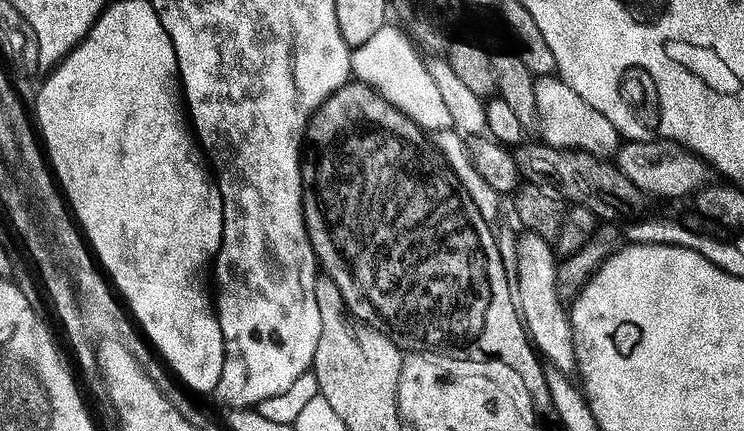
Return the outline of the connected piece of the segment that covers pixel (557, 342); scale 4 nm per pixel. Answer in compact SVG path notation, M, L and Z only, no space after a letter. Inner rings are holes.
M524 234L516 252L516 276L520 279L518 311L535 347L551 367L572 374L576 367L576 343L572 337L572 317L558 296L558 256L553 245L542 237Z

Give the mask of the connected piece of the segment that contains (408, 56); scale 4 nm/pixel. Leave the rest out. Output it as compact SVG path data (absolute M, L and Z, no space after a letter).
M394 24L384 25L365 46L353 51L353 75L357 81L372 87L395 108L402 110L424 131L433 134L453 129L452 116L436 82L430 77L425 59L420 58L414 48L415 43L411 42Z

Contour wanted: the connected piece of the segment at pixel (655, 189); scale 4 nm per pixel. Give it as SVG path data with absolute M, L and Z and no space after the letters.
M655 138L645 144L628 142L618 153L618 166L638 190L642 190L649 198L656 196L660 200L684 200L695 197L696 193L707 188L713 179L713 169L701 160L695 152L689 152L681 144L674 144L671 140Z

